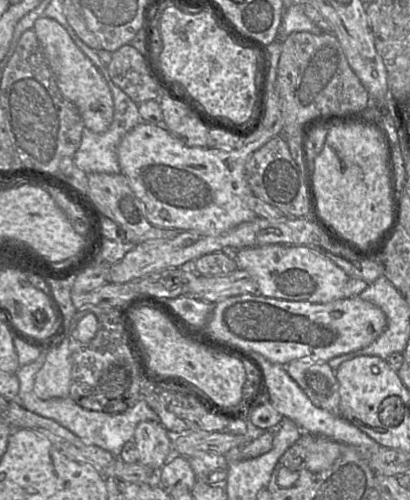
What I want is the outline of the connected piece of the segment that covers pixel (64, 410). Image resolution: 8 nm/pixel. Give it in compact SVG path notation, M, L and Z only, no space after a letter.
M70 397L49 399L50 404L38 406L33 412L40 416L53 419L79 437L85 444L98 446L118 457L124 444L133 439L136 426L142 421L159 422L158 415L147 402L138 398L125 412L110 414L84 409Z

